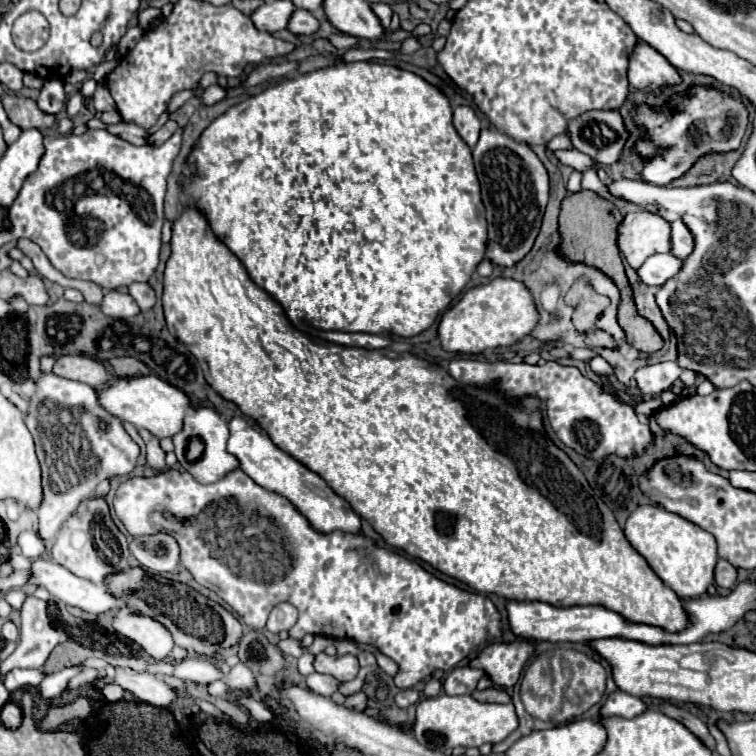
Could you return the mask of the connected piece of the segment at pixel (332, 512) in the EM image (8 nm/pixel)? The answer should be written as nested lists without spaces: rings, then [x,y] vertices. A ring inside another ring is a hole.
[[[234,417],[228,427],[230,427],[228,451],[234,457],[238,457],[240,469],[246,475],[250,475],[258,485],[262,485],[264,489],[286,497],[308,519],[308,523],[318,533],[332,533],[332,531],[360,533],[362,531],[360,517],[352,511],[352,507],[348,505],[348,501],[342,499],[340,495],[336,495],[318,473],[306,469],[294,457],[290,457],[288,453],[284,453],[282,449],[278,449],[270,441],[270,437],[266,433],[250,427],[242,417]]]

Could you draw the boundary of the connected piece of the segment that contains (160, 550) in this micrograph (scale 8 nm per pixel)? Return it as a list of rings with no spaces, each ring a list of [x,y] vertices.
[[[156,533],[134,537],[128,545],[130,553],[138,557],[138,563],[150,573],[178,573],[180,571],[180,547],[174,535]]]

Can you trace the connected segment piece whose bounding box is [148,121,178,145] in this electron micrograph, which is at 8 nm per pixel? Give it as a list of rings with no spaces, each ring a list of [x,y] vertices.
[[[166,121],[162,129],[158,129],[152,137],[148,137],[148,143],[150,143],[150,145],[162,145],[164,141],[168,141],[168,139],[176,133],[176,129],[178,129],[176,121]]]

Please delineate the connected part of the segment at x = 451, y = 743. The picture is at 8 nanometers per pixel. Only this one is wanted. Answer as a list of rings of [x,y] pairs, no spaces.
[[[446,693],[422,699],[416,707],[416,723],[414,737],[420,745],[450,755],[454,747],[480,747],[484,743],[500,743],[512,731],[518,729],[518,717],[514,713],[514,705],[498,705],[498,703],[480,703],[470,695],[450,697]]]

